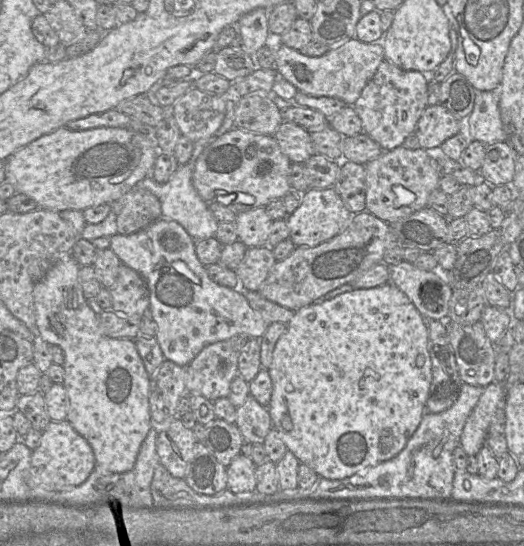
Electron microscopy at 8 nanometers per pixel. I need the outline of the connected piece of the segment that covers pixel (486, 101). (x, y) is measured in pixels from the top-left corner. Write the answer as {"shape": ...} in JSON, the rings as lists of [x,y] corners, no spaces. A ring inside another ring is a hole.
{"shape":[[[499,87],[491,91],[476,90],[474,107],[467,116],[472,141],[486,145],[507,140],[499,110]]]}

